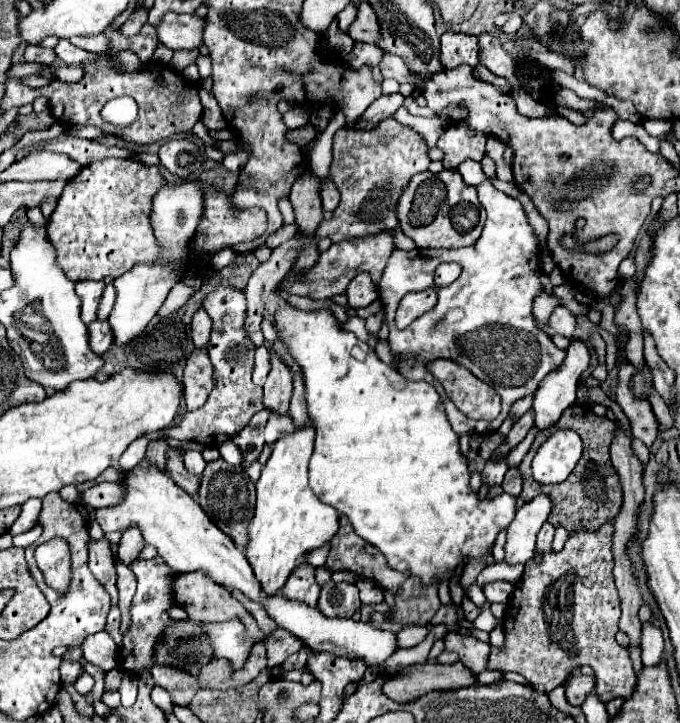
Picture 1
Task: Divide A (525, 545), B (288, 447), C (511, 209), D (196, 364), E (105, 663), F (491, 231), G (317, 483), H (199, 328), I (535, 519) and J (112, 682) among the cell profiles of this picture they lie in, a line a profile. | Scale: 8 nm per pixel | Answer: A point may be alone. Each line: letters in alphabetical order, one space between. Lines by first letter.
A I
B
C F
D
E
G
H
J

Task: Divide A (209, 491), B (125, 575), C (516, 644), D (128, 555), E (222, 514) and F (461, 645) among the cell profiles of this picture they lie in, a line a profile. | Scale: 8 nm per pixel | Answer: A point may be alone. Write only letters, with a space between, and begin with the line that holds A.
A E
B
C
D
F

